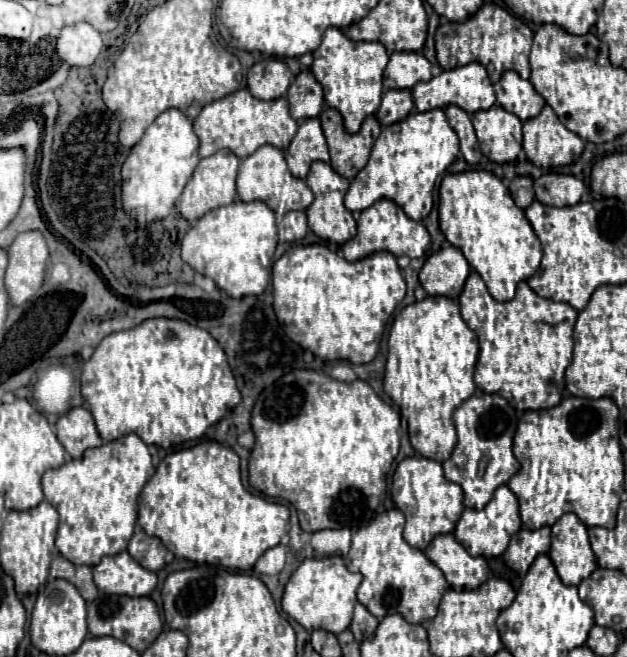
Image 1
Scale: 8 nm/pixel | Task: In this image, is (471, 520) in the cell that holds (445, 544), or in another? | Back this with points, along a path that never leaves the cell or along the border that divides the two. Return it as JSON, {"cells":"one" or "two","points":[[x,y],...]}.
{"cells":"two","points":[[453,533],[456,541],[459,541],[464,546],[464,549],[467,549],[468,553],[472,554],[472,557],[482,556],[487,559]]}

